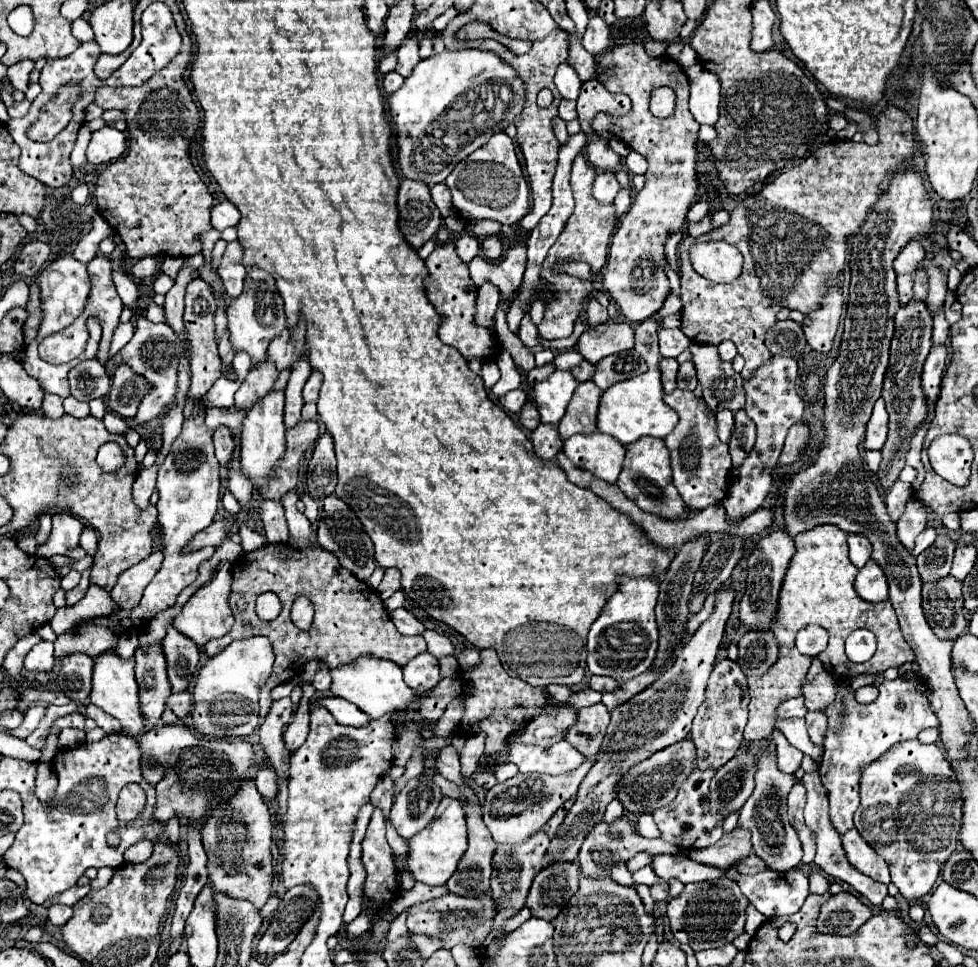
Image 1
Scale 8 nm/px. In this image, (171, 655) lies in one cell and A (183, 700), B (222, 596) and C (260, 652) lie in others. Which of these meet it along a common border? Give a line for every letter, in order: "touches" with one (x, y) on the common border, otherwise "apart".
A: touches (181, 691)
B: touches (186, 636)
C: touches (192, 680)

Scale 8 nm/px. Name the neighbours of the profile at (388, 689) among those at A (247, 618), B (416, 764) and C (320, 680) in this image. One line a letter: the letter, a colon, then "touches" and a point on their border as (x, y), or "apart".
A: touches (371, 655)
B: apart
C: touches (331, 680)

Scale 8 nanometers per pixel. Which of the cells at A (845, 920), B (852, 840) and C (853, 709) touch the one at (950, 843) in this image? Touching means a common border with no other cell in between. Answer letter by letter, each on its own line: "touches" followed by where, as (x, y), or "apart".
A: apart
B: touches (875, 851)
C: touches (864, 768)

